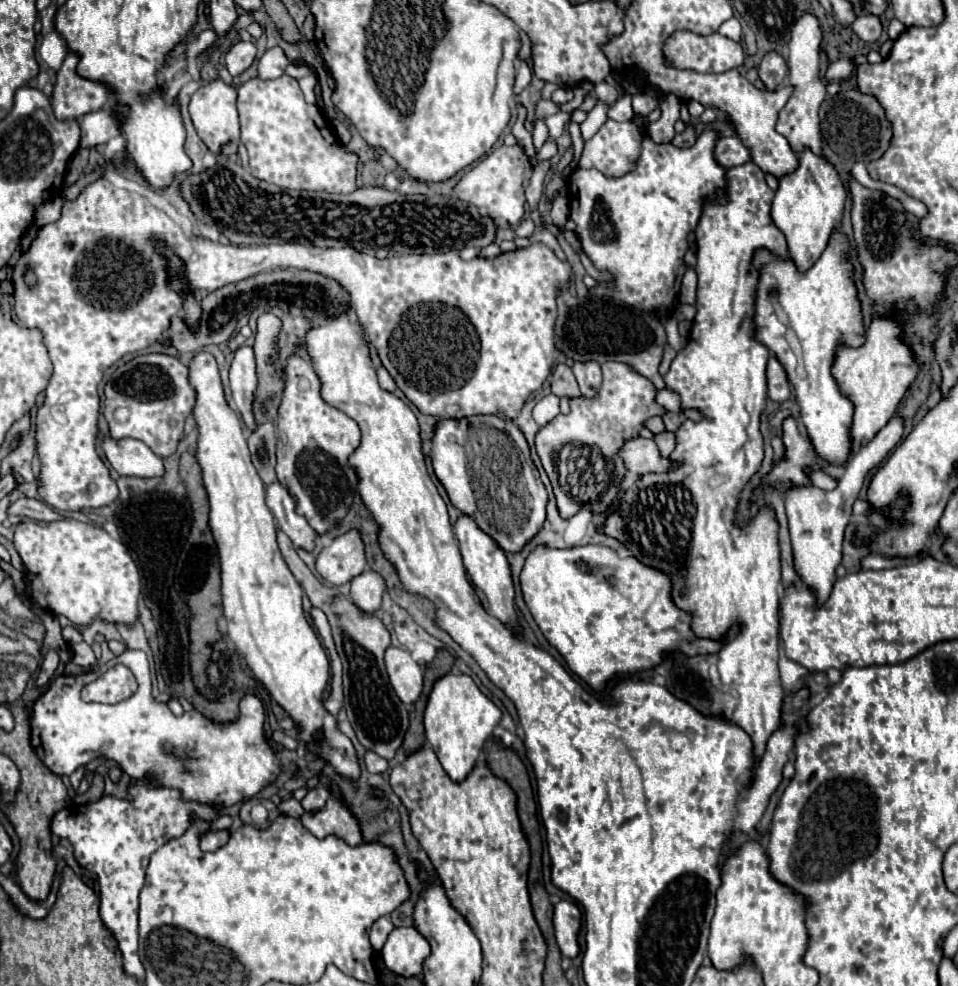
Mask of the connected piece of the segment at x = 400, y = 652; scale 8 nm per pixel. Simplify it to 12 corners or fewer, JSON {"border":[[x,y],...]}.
{"border":[[405,648],[387,650],[387,674],[403,704],[423,692],[423,670]]}

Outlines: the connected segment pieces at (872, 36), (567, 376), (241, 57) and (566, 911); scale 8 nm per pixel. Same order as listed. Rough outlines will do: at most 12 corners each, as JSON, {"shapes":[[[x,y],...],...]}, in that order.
{"shapes":[[[859,16],[853,32],[875,42],[881,36],[879,16]],[[559,364],[551,390],[559,398],[579,398],[573,372]],[[237,42],[225,56],[229,74],[239,76],[253,64],[253,42]],[[573,902],[553,906],[555,938],[567,958],[579,954],[581,912]]]}

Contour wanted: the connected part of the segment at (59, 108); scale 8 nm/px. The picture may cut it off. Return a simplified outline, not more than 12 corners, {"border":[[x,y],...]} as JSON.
{"border":[[69,52],[51,100],[57,120],[101,110],[111,88],[77,76]]}

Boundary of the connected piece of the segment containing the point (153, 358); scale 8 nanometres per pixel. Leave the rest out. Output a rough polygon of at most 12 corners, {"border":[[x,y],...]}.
{"border":[[167,354],[119,366],[105,386],[111,438],[177,450],[195,404]]}

